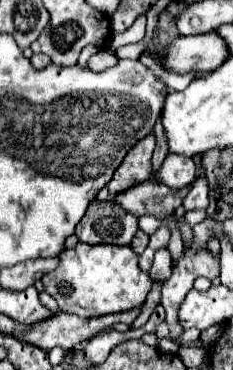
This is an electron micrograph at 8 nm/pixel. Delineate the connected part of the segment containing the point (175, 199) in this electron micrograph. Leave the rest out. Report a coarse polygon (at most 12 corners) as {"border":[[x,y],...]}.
{"border":[[145,181],[115,201],[135,217],[165,221],[181,205],[187,189]]}

